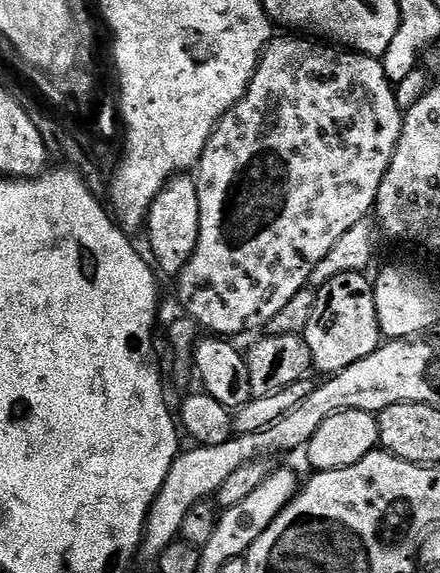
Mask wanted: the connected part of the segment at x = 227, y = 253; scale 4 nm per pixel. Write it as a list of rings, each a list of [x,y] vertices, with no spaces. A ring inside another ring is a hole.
[[[299,35],[283,36],[287,37],[276,36],[267,44],[245,95],[217,122],[197,166],[201,223],[197,247],[177,278],[179,301],[183,304],[182,312],[191,317],[200,330],[224,339],[235,339],[238,333],[247,333],[250,329],[262,330],[267,326],[273,315],[277,315],[277,311],[282,311],[288,305],[293,295],[308,288],[317,263],[321,263],[321,259],[325,259],[325,255],[333,251],[337,239],[341,239],[341,235],[345,235],[349,227],[354,227],[356,223],[366,221],[372,216],[381,179],[385,179],[389,171],[389,163],[403,130],[405,113],[397,105],[393,82],[385,75],[380,58],[366,57],[364,53],[332,47],[330,44],[304,39]]]

